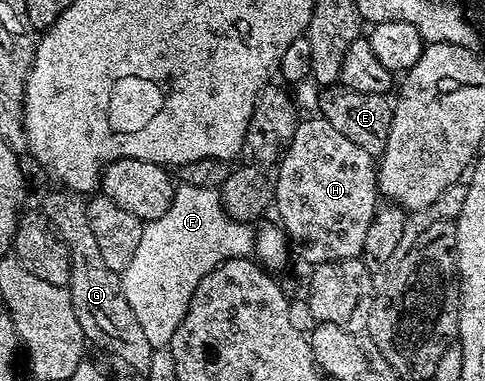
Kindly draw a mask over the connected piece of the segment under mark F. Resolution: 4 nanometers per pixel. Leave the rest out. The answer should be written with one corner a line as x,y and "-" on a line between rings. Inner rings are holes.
195,184
180,185
176,189
169,212
144,225
141,244
133,260
121,271
125,296
135,315
141,320
141,328
147,330
152,347
159,348
174,339
187,309
191,306
195,289
199,287
204,276
214,272
222,262
248,257
256,249
256,237
256,231
248,223
239,222
227,214
220,193
209,194
208,189
200,189

